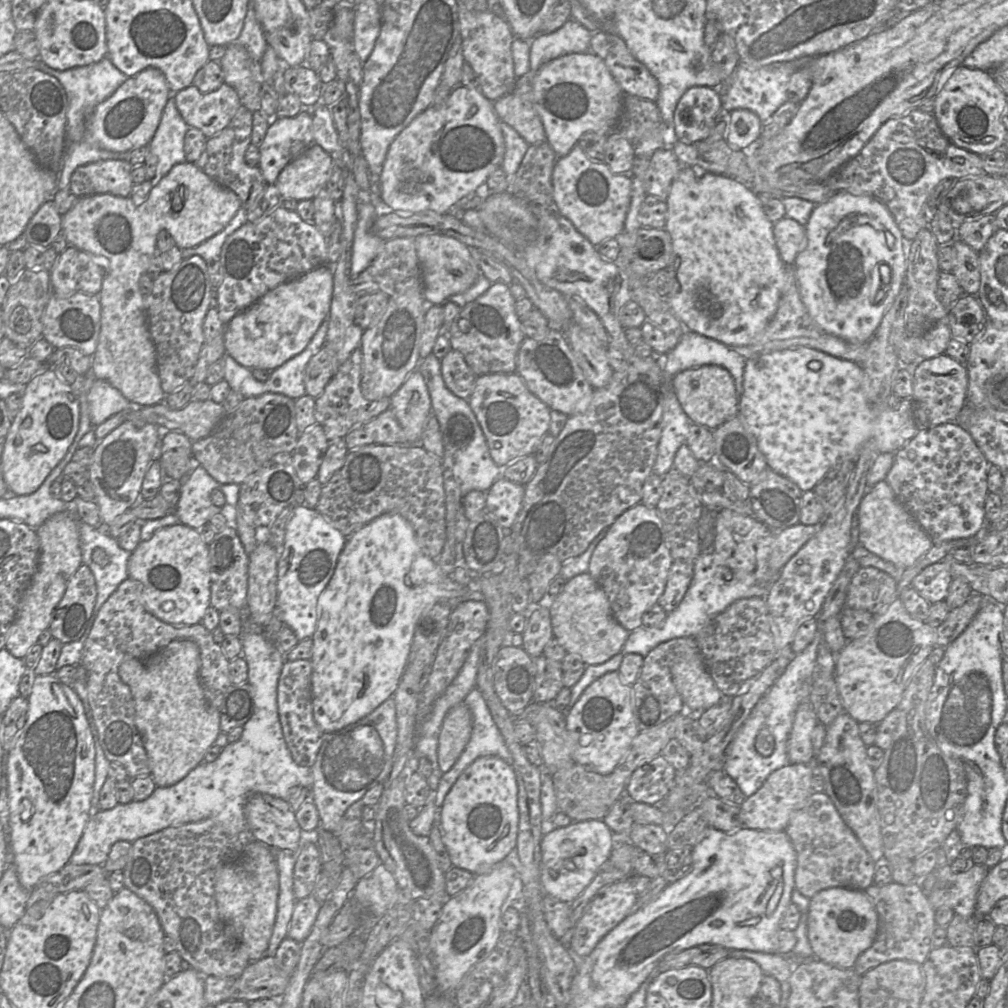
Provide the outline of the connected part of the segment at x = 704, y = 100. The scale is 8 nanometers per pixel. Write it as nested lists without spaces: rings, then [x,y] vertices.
[[[693,86],[680,98],[673,115],[673,129],[678,140],[697,143],[712,131],[715,118],[722,109],[722,95],[707,86]]]

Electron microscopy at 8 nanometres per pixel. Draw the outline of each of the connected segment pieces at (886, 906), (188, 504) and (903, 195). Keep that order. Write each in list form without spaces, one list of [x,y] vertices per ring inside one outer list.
[[[893,881],[886,885],[872,884],[864,892],[873,902],[877,912],[878,929],[873,944],[857,957],[854,971],[863,976],[870,969],[891,960],[923,964],[933,949],[936,923],[935,910],[923,893],[919,881],[910,885]]]
[[[198,462],[194,469],[181,482],[180,499],[175,508],[175,514],[180,523],[196,530],[209,523],[209,520],[222,508],[215,506],[210,499],[210,493],[219,489],[223,492],[226,503],[236,506],[239,499],[240,485],[221,484],[217,482]]]
[[[916,108],[886,121],[860,153],[824,183],[833,192],[847,191],[853,195],[872,196],[881,201],[893,215],[903,237],[911,242],[920,230],[929,226],[928,199],[940,182],[948,178],[963,179],[984,174],[982,157],[954,145],[940,129],[934,114]]]

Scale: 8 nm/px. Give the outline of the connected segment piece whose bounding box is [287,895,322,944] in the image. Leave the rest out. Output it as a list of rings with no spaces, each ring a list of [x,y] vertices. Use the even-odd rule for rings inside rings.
[[[312,895],[296,902],[287,936],[303,943],[309,936],[322,904]]]

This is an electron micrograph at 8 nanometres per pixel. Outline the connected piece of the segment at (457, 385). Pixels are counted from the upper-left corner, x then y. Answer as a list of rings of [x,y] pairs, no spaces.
[[[451,349],[440,362],[446,387],[456,396],[468,399],[474,389],[477,376],[468,366],[461,352]]]

